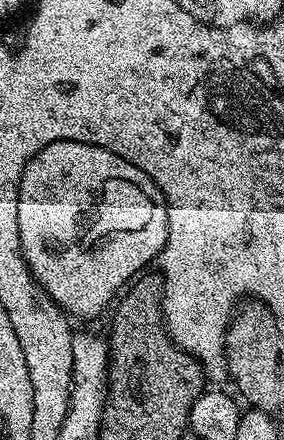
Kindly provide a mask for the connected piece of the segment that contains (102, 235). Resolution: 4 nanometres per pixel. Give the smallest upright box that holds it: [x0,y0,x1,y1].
[16,141,168,319]

